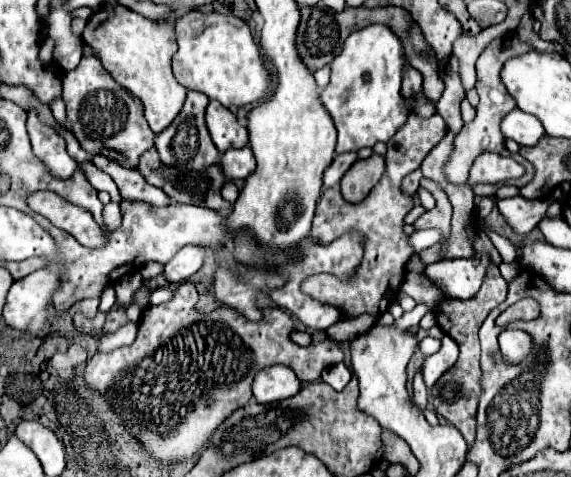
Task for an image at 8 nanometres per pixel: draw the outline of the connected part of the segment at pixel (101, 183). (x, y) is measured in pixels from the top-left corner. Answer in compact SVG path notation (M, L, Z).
M84 162L84 172L90 184L97 190L107 190L111 194L111 198L115 198L117 202L121 202L119 190L115 186L115 182L105 172L99 170L92 162Z

